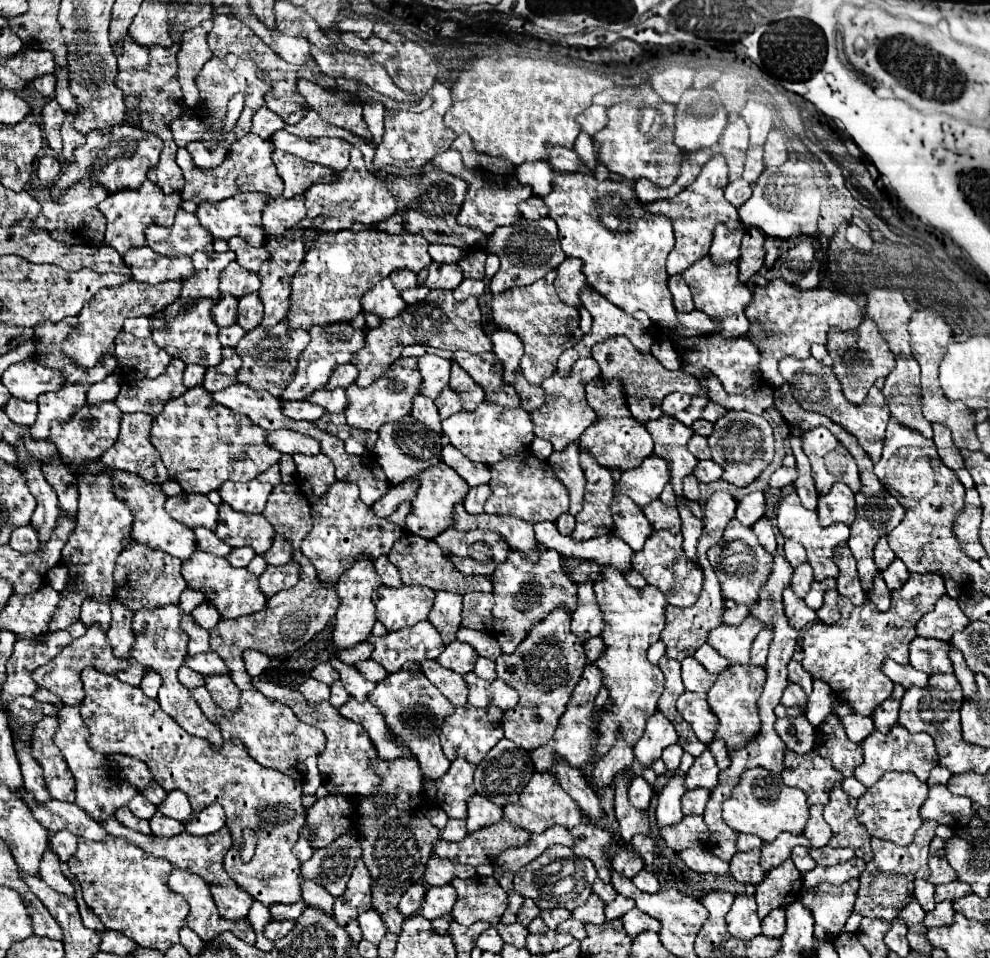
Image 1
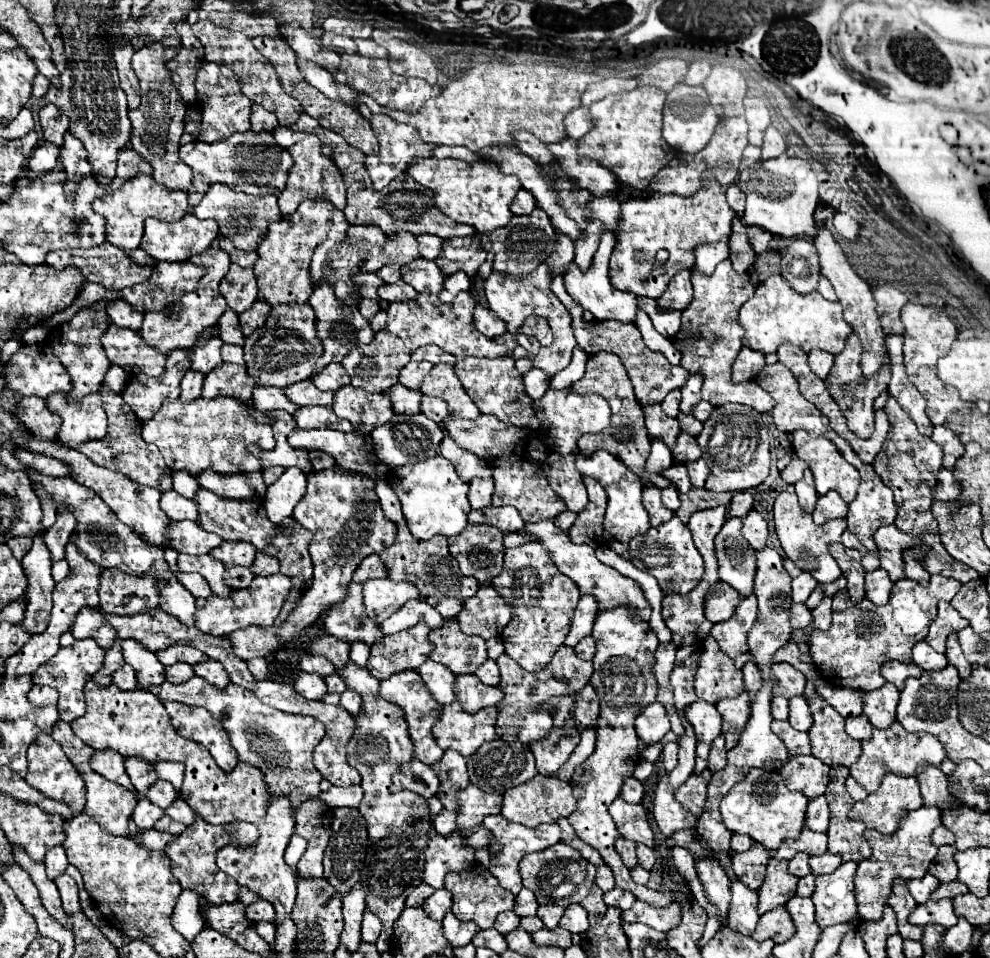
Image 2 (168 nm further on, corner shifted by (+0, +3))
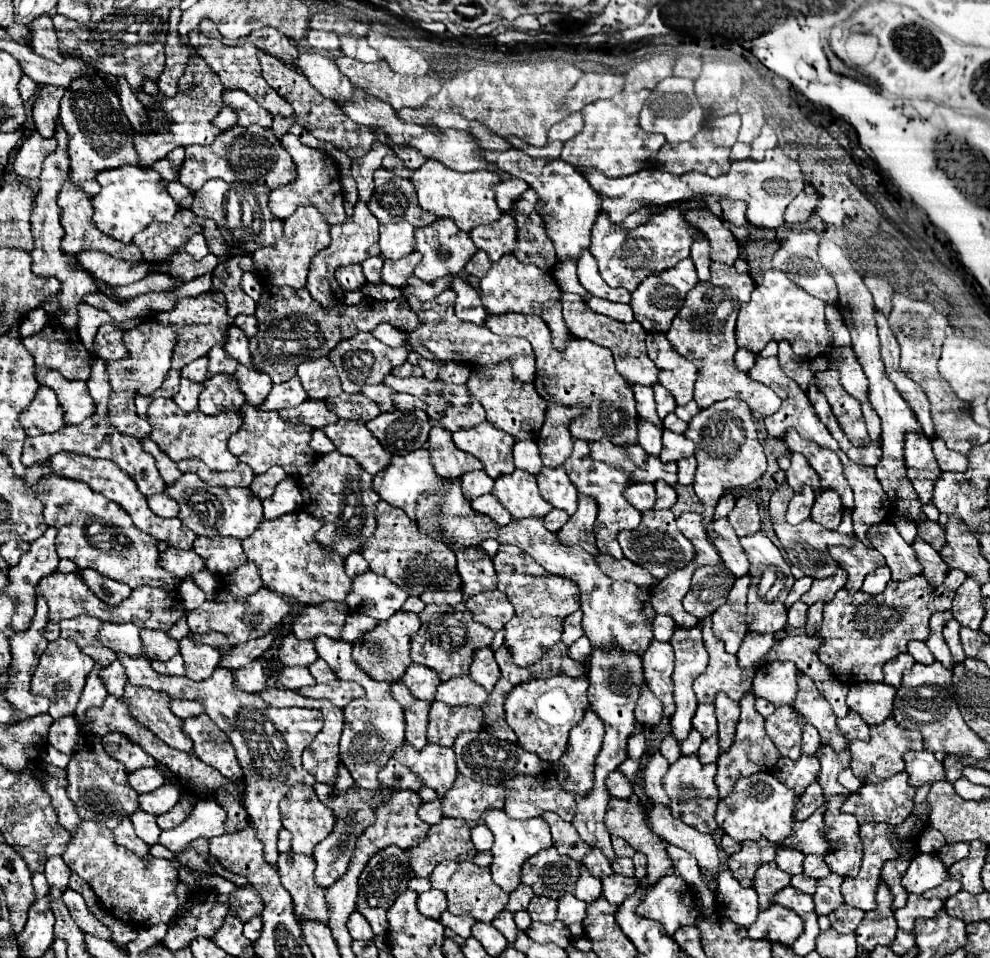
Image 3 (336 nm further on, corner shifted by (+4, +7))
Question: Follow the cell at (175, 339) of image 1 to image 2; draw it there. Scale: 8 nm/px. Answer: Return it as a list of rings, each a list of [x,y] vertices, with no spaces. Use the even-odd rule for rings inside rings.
[[[215,336],[215,338],[209,338],[209,340],[203,340],[199,338],[187,352],[189,352],[189,358],[191,358],[191,370],[197,370],[197,372],[211,372],[213,368],[217,368],[223,360],[221,360],[221,340]]]

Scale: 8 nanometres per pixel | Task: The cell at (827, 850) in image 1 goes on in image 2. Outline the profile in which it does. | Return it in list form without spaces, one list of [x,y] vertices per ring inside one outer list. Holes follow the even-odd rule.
[[[825,852],[823,856],[811,856],[809,864],[811,864],[811,872],[815,876],[831,874],[841,866],[841,856],[833,856],[831,852]]]

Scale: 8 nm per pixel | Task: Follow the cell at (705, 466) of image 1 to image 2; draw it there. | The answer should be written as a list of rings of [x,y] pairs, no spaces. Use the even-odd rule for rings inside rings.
[[[695,460],[695,462],[689,462],[685,466],[689,470],[689,478],[691,478],[693,488],[703,488],[703,484],[705,484],[705,480],[709,476],[709,468],[707,468],[705,460]]]

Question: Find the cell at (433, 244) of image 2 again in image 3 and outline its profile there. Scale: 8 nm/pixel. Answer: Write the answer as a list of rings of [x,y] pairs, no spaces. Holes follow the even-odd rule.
[[[409,222],[401,224],[381,224],[379,228],[379,246],[381,254],[389,260],[399,260],[403,256],[413,254],[413,240],[415,240],[415,226]]]

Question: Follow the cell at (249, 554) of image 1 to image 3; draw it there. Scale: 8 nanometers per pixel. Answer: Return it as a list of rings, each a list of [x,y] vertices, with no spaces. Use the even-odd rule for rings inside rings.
[[[197,538],[193,550],[205,560],[205,568],[219,576],[225,576],[247,562],[241,540],[233,538]]]

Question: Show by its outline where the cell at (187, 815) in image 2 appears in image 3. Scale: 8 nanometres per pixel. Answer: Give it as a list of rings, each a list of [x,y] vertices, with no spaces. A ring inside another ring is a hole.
[[[163,784],[155,792],[141,794],[139,796],[139,806],[145,812],[151,812],[151,814],[157,814],[159,816],[159,814],[169,812],[179,802],[179,798],[181,798],[179,786],[175,786],[175,784]]]

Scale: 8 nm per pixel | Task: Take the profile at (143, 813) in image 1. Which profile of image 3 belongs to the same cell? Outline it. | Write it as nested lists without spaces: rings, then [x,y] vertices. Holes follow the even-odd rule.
[[[137,810],[137,814],[131,816],[131,822],[135,826],[135,832],[137,836],[147,842],[147,844],[157,844],[157,838],[161,834],[159,826],[157,826],[157,816],[149,814],[149,812],[143,812],[143,810]]]

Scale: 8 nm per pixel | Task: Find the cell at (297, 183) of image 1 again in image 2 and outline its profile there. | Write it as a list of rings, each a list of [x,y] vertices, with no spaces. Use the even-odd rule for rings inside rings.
[[[305,134],[301,142],[293,144],[291,148],[287,148],[289,154],[293,156],[295,164],[293,164],[293,172],[289,172],[289,180],[287,180],[287,186],[285,190],[281,192],[279,196],[279,210],[281,210],[281,216],[287,218],[289,214],[293,214],[297,210],[297,206],[311,198],[311,200],[327,200],[331,202],[335,208],[343,210],[345,208],[345,182],[343,182],[343,176],[335,162],[327,156],[321,154],[321,142],[317,136],[313,134]]]

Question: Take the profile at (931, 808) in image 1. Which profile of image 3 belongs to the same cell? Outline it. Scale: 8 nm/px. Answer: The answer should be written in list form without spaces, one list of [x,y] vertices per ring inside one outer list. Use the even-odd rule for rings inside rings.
[[[905,752],[905,772],[909,774],[909,784],[913,788],[921,788],[923,784],[933,784],[945,780],[943,764],[935,760],[933,752]]]

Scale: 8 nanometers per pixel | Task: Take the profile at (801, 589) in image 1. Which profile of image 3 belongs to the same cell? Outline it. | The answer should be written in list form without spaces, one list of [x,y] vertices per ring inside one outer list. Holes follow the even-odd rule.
[[[803,576],[803,578],[795,580],[795,584],[793,584],[793,588],[791,588],[791,592],[789,592],[787,600],[785,600],[785,606],[789,608],[791,604],[795,604],[811,588],[811,584],[813,584],[813,578],[811,576]]]

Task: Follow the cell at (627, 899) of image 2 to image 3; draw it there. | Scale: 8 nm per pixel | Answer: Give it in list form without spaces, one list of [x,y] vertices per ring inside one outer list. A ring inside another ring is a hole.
[[[611,874],[603,880],[603,896],[611,904],[623,904],[627,896],[633,896],[637,890],[637,878],[625,878],[619,874]]]

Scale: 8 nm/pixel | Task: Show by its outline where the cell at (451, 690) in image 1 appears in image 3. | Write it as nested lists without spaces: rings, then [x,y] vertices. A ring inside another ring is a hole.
[[[411,664],[405,672],[405,676],[401,678],[401,682],[405,682],[409,686],[409,690],[419,698],[419,700],[427,700],[433,702],[435,700],[435,692],[437,686],[441,684],[441,678],[437,676],[437,672],[433,672],[431,668],[425,668],[421,664]]]

